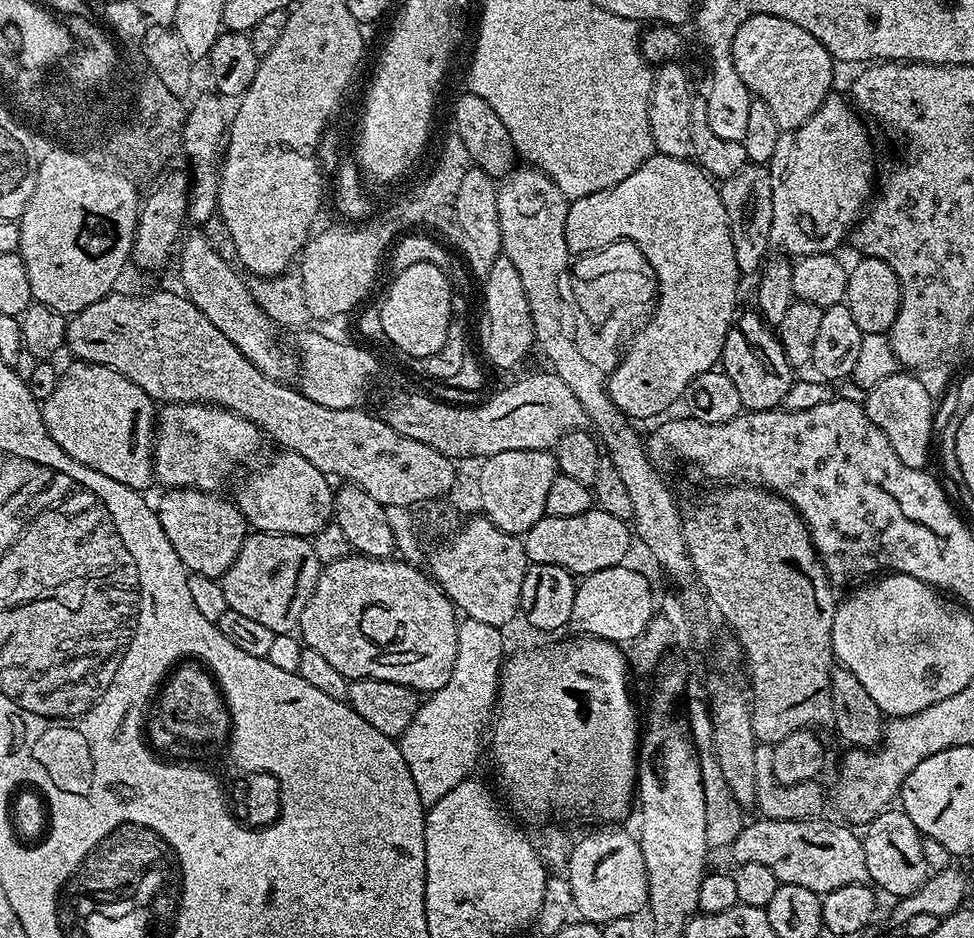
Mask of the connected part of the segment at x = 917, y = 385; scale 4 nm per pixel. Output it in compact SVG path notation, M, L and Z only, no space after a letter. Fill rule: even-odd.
M898 370L893 376L882 378L874 387L867 389L863 400L864 413L886 434L886 442L894 446L894 454L906 462L911 468L927 469L928 451L934 448L934 432L932 436L932 404L934 397L928 393L923 379L919 375Z

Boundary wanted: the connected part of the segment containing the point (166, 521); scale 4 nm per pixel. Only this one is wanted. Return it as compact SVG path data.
M169 488L163 493L160 504L155 505L156 516L162 522L162 530L166 530L166 538L170 538L170 546L174 546L174 554L178 554L180 563L193 576L215 576L217 578L230 570L230 562L238 558L238 550L242 550L242 542L250 535L246 518L231 499L223 500L215 491L204 492L201 488Z

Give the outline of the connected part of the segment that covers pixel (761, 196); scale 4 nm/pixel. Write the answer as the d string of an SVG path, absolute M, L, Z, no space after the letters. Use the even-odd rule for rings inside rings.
M749 162L738 174L726 178L719 185L722 206L726 206L726 218L730 226L730 238L734 238L734 258L738 262L741 277L755 277L764 267L766 257L770 252L772 239L770 238L770 222L774 218L774 190L770 186L770 174L763 164Z

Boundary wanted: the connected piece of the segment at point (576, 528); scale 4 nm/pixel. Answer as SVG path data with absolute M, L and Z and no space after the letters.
M601 508L578 514L574 518L550 518L544 516L523 537L524 549L534 564L562 566L577 578L583 578L606 567L618 566L628 560L628 551L634 545L634 536L623 520L606 514Z

